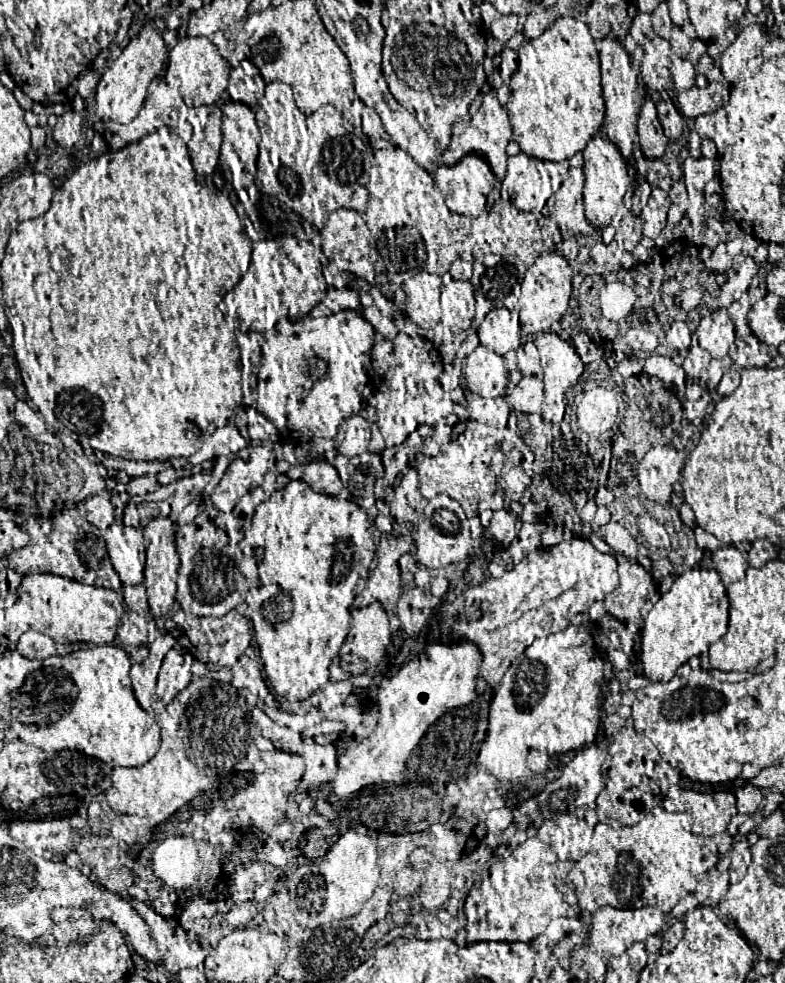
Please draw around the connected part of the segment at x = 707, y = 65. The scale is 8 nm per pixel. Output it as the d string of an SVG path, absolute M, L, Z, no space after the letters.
M702 55L700 57L700 61L696 65L696 73L702 75L706 81L724 81L720 67L708 55Z

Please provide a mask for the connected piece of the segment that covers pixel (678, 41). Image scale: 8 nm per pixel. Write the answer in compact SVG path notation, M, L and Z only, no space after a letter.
M672 27L672 31L670 31L670 49L672 49L672 53L674 55L678 55L678 57L686 57L686 53L688 53L688 47L690 47L690 41L688 41L688 37L682 33L682 29L680 27Z

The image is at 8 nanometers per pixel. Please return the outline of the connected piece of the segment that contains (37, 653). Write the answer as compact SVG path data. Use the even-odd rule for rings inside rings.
M28 629L20 635L16 651L28 659L44 659L44 657L54 655L54 643L50 637Z

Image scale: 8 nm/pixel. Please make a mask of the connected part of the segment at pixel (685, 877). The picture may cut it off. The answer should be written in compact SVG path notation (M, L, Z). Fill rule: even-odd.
M662 807L650 809L640 823L620 829L596 823L590 853L578 859L566 875L566 885L576 895L580 909L592 913L602 905L620 909L650 905L668 917L672 907L684 895L692 895L698 879L718 863L712 839L692 835L690 825L690 813L668 813Z

